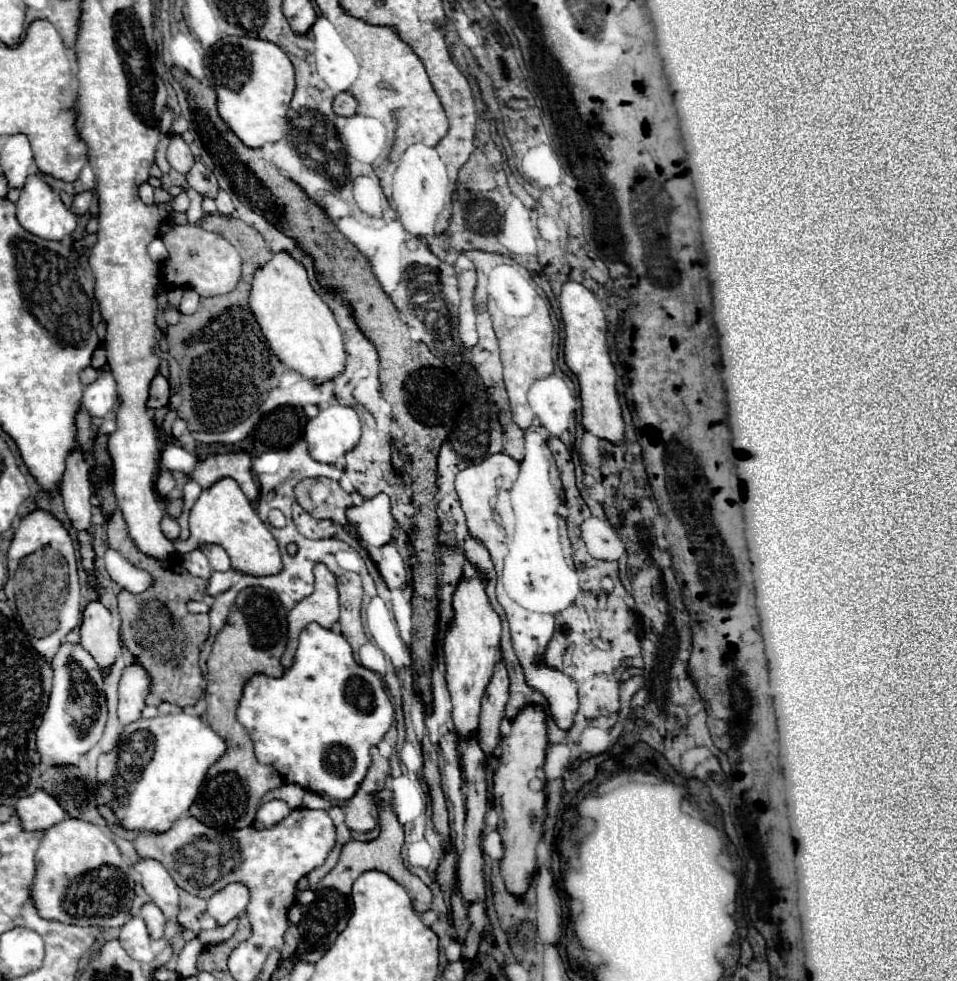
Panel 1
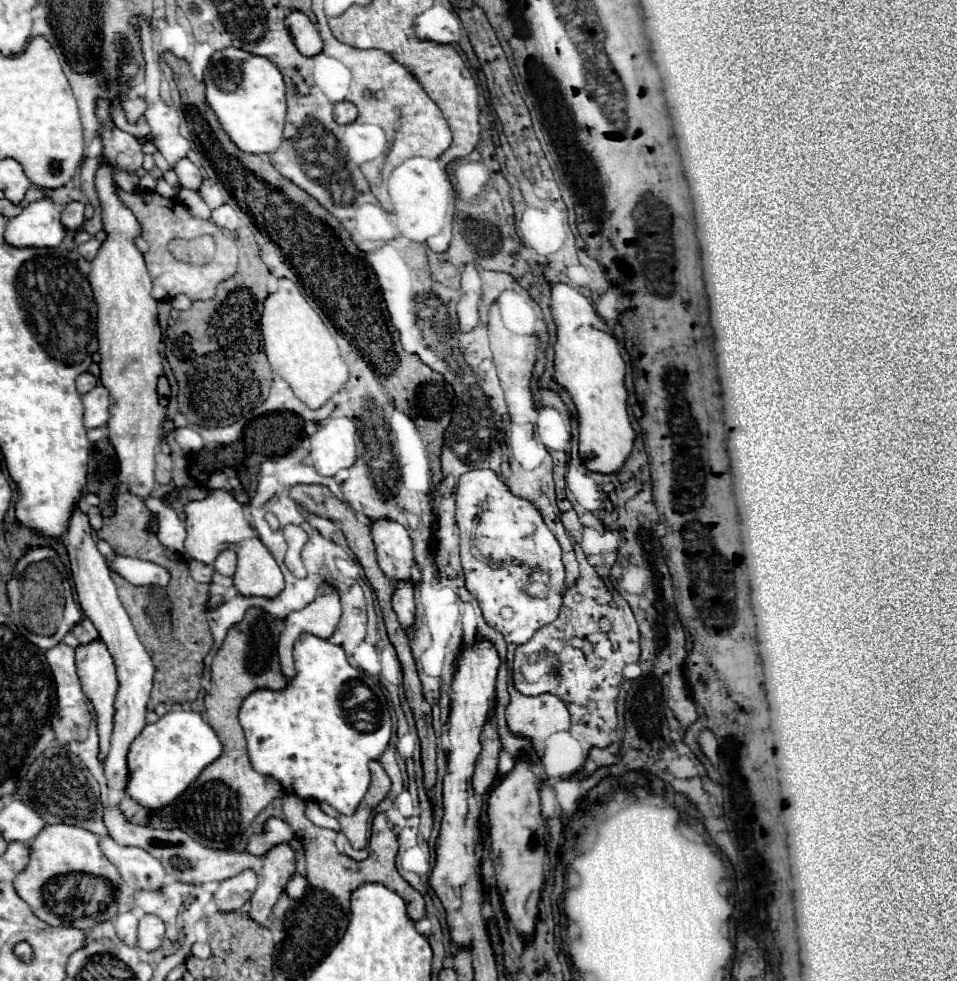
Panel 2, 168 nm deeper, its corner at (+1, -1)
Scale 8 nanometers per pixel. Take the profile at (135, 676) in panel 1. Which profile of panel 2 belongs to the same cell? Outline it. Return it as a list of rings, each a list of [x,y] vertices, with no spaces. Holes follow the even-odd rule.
[[[81,509],[73,511],[65,545],[67,545],[67,553],[69,553],[69,561],[71,561],[71,573],[75,579],[79,605],[81,605],[85,617],[91,619],[91,623],[99,631],[99,637],[107,645],[107,649],[115,661],[115,667],[117,667],[117,679],[119,679],[117,717],[115,717],[115,729],[113,729],[113,737],[111,737],[111,751],[109,751],[109,757],[105,759],[105,777],[107,777],[109,789],[125,791],[127,783],[129,783],[127,753],[129,753],[129,747],[135,741],[135,737],[145,727],[147,701],[149,701],[149,693],[153,687],[155,669],[153,669],[149,653],[145,651],[143,643],[139,641],[139,637],[133,629],[129,615],[125,613],[125,609],[117,597],[117,589],[111,579],[109,565],[107,565],[105,557],[99,553],[99,549],[95,545],[93,529],[89,527],[89,519]]]

